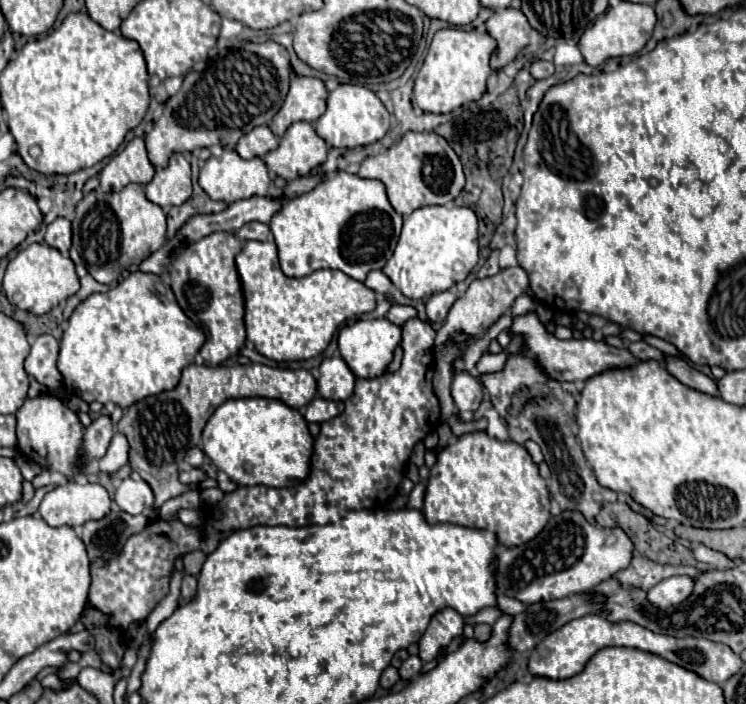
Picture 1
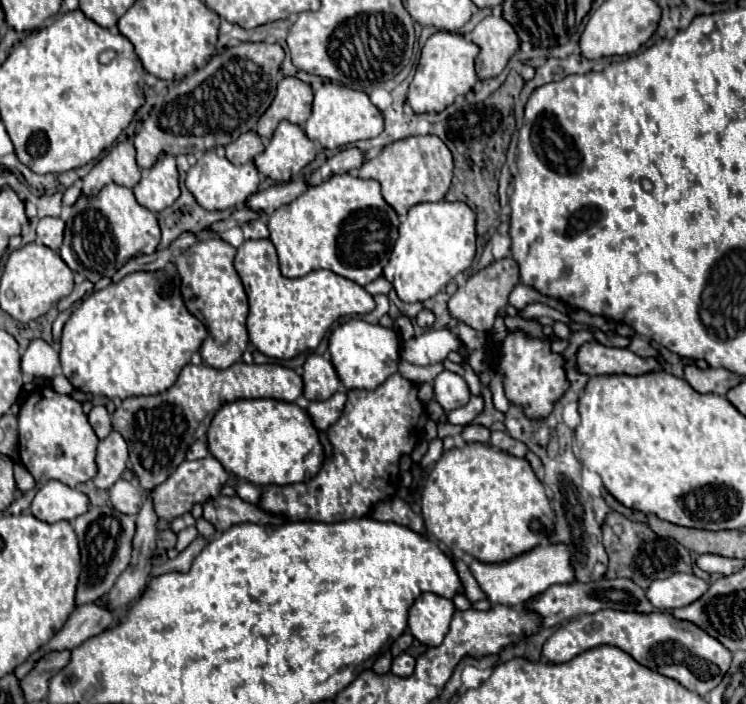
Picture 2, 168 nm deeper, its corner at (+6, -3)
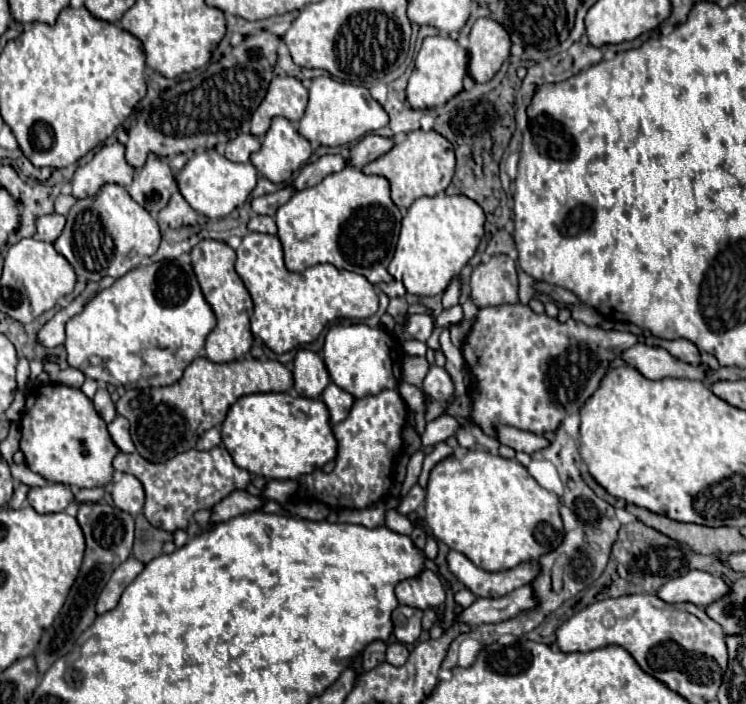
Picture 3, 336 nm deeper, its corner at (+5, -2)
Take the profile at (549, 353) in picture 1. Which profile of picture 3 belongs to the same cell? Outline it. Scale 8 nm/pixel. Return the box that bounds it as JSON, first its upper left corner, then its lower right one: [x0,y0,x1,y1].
[621,342,709,382]

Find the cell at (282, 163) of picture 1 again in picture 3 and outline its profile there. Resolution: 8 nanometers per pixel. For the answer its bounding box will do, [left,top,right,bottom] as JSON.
[251,118,311,184]

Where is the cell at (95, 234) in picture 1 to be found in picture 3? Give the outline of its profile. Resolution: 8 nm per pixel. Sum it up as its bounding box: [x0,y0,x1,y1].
[53,184,161,282]

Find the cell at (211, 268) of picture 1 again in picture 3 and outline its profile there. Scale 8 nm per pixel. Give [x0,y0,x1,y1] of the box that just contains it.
[191,240,253,362]

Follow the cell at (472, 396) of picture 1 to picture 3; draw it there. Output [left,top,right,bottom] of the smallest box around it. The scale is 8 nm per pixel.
[423,366,455,402]

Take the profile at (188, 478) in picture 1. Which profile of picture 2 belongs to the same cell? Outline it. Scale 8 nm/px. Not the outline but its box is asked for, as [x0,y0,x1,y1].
[154,457,228,529]

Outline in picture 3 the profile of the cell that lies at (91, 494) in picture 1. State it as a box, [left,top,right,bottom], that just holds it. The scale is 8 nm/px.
[27,484,73,512]

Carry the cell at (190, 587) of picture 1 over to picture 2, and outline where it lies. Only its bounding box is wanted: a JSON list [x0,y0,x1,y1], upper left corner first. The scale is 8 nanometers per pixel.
[150,535,206,577]

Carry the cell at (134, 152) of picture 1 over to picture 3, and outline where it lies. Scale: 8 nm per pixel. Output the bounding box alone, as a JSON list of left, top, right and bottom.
[71,142,133,198]

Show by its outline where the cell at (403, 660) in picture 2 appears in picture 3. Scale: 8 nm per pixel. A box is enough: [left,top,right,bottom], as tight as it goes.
[387,642,409,666]

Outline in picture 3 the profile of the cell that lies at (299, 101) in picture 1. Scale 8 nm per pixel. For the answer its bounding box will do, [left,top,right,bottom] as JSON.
[251,76,307,138]

